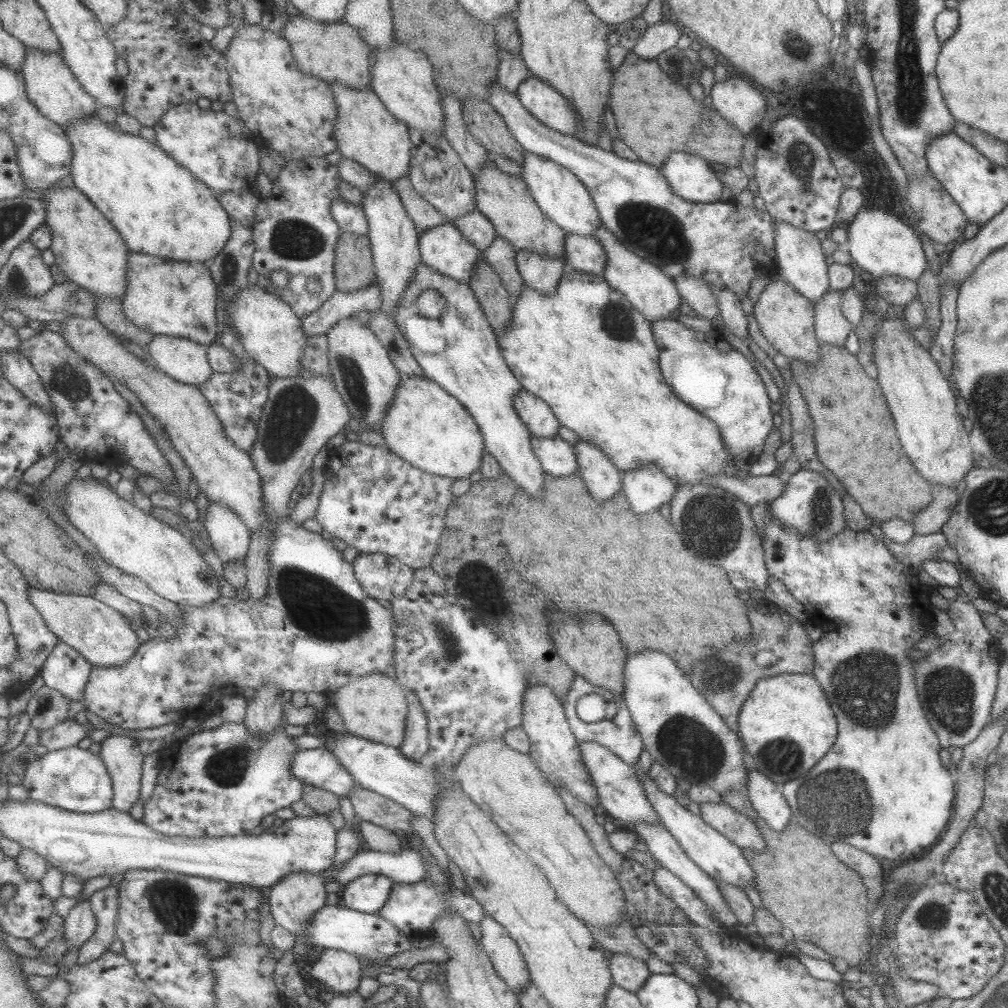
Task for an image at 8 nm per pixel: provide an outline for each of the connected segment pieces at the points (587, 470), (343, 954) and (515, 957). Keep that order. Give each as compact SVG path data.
M582 439L576 444L580 472L589 485L590 494L598 502L606 502L618 492L622 492L622 470L613 459L592 442Z
M326 948L318 957L307 973L311 979L322 981L326 989L337 994L356 992L360 988L366 966L362 958L340 948Z
M490 914L480 924L483 929L481 940L502 978L516 990L516 994L526 992L533 978L518 941L500 921Z

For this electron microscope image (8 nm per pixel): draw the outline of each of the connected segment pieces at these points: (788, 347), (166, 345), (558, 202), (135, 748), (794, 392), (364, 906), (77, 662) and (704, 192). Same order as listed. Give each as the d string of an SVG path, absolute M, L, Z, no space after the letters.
M782 278L770 282L753 305L753 314L762 334L770 344L791 360L816 364L820 360L820 344L814 330L814 304L802 296L790 282Z
M156 335L156 340L149 344L149 352L169 376L200 387L215 378L210 347L190 338Z
M530 151L526 152L526 156L523 177L548 217L553 218L562 228L565 228L565 231L571 234L593 237L602 222L601 215L598 214L597 206L590 194L589 186L586 186L586 183L582 182L572 170L561 166L554 160L546 159L544 156Z
M121 733L112 734L101 744L100 753L115 782L115 807L130 812L142 796L146 754L140 748L140 740L125 738Z
M792 380L787 384L788 400L790 400L791 426L793 428L791 443L793 459L800 463L800 469L810 469L821 473L837 491L843 491L842 483L832 472L822 466L818 460L814 438L814 421L808 413L808 403L800 391L800 385Z
M366 874L356 878L341 892L344 906L376 914L386 906L393 894L395 880L384 874Z
M61 641L41 673L46 684L68 695L77 707L86 698L95 664L70 644Z
M674 152L660 168L672 191L692 202L718 202L724 184L717 167L710 169L708 162L695 154Z

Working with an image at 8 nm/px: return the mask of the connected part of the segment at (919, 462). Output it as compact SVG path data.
M888 317L878 327L872 361L876 364L878 384L888 400L908 458L930 482L961 488L964 477L977 463L969 434L964 428L963 416L956 407L955 392L938 363L932 359L929 349L912 337L904 321Z

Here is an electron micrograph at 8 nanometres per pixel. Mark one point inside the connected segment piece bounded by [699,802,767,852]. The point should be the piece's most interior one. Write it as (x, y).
(742, 831)

